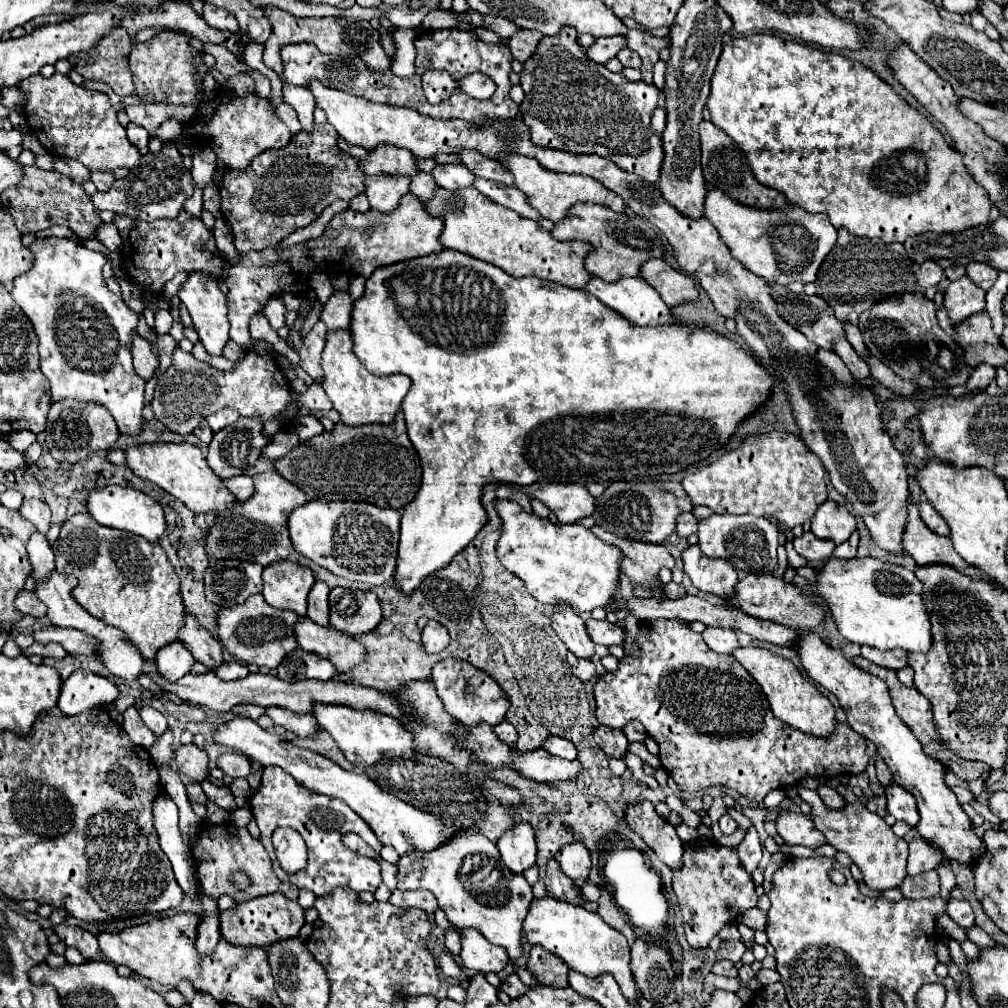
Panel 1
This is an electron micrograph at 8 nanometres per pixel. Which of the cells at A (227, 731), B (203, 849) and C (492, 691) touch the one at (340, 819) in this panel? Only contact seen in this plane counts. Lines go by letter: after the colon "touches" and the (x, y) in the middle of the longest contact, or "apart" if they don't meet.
A: touches (330, 797)
B: touches (271, 867)
C: apart

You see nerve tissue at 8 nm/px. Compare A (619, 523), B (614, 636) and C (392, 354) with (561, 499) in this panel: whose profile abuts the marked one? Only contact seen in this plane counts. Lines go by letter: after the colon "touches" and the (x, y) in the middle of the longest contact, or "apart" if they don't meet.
A: touches (594, 507)
B: apart
C: touches (552, 481)

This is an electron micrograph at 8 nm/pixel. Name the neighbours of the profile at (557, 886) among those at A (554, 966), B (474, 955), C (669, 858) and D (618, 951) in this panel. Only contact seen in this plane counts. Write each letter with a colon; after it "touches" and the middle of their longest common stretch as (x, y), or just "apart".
A: apart
B: apart
C: apart
D: touches (572, 904)

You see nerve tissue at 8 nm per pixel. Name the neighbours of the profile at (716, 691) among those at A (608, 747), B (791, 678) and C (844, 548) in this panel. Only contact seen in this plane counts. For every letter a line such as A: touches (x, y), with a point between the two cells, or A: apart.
A: touches (610, 726)
B: touches (770, 706)
C: apart

